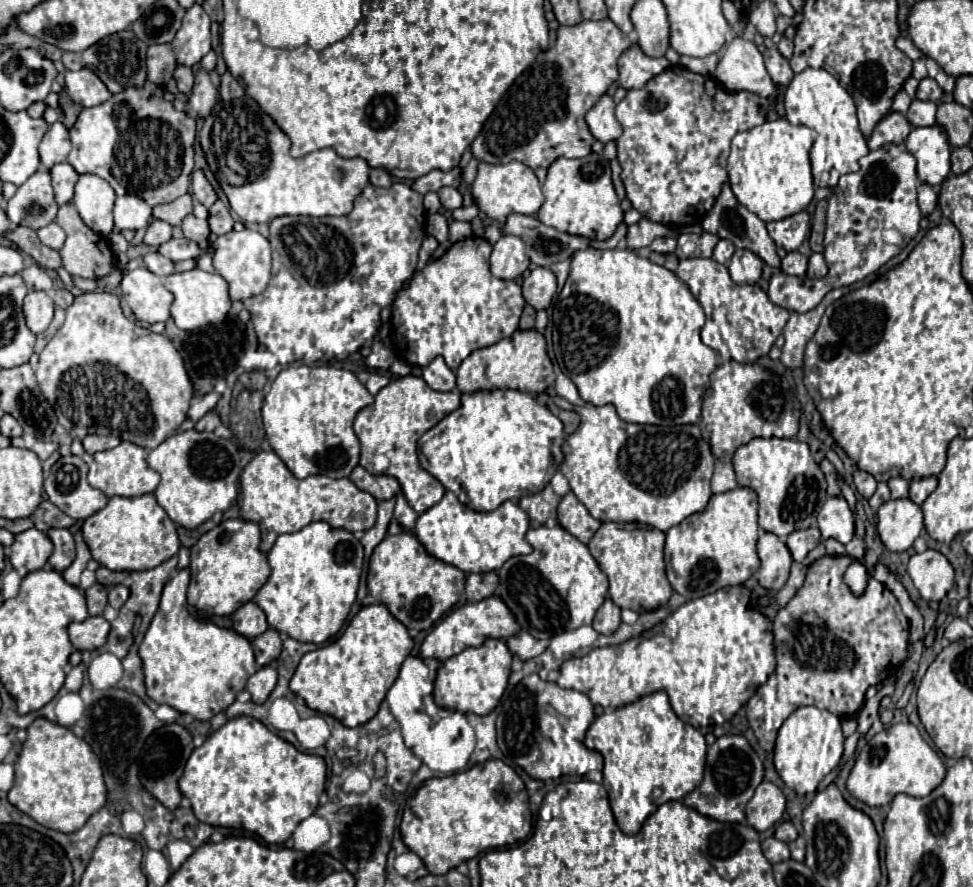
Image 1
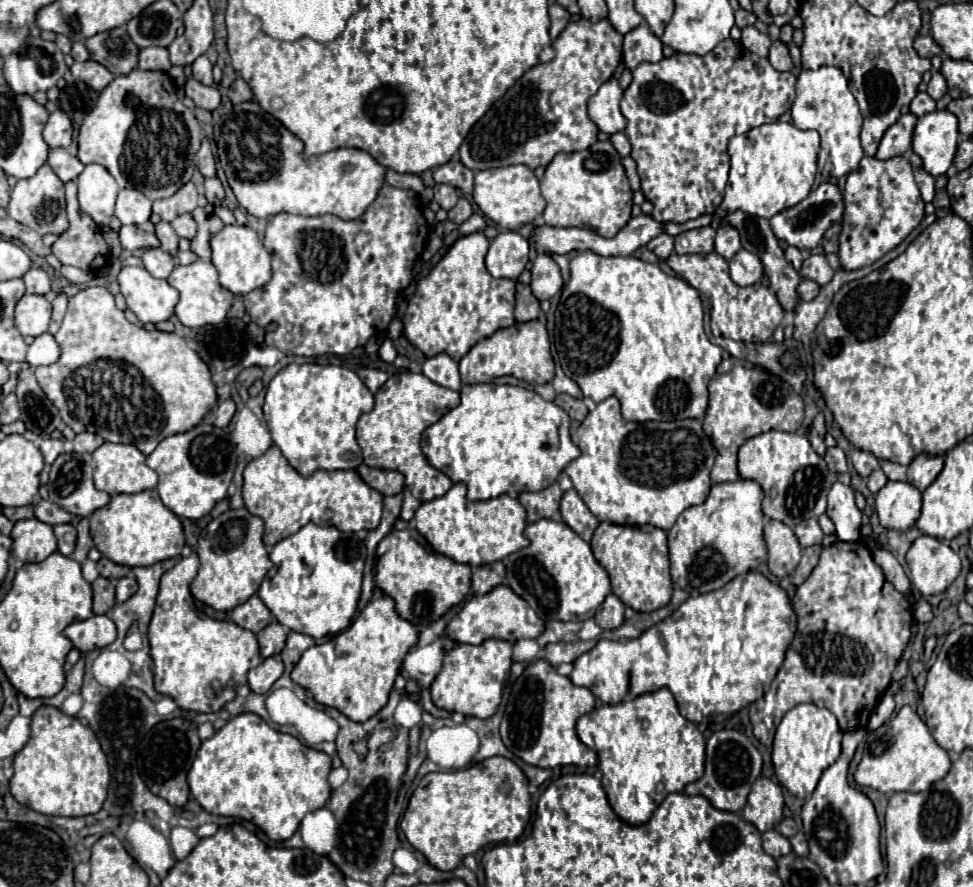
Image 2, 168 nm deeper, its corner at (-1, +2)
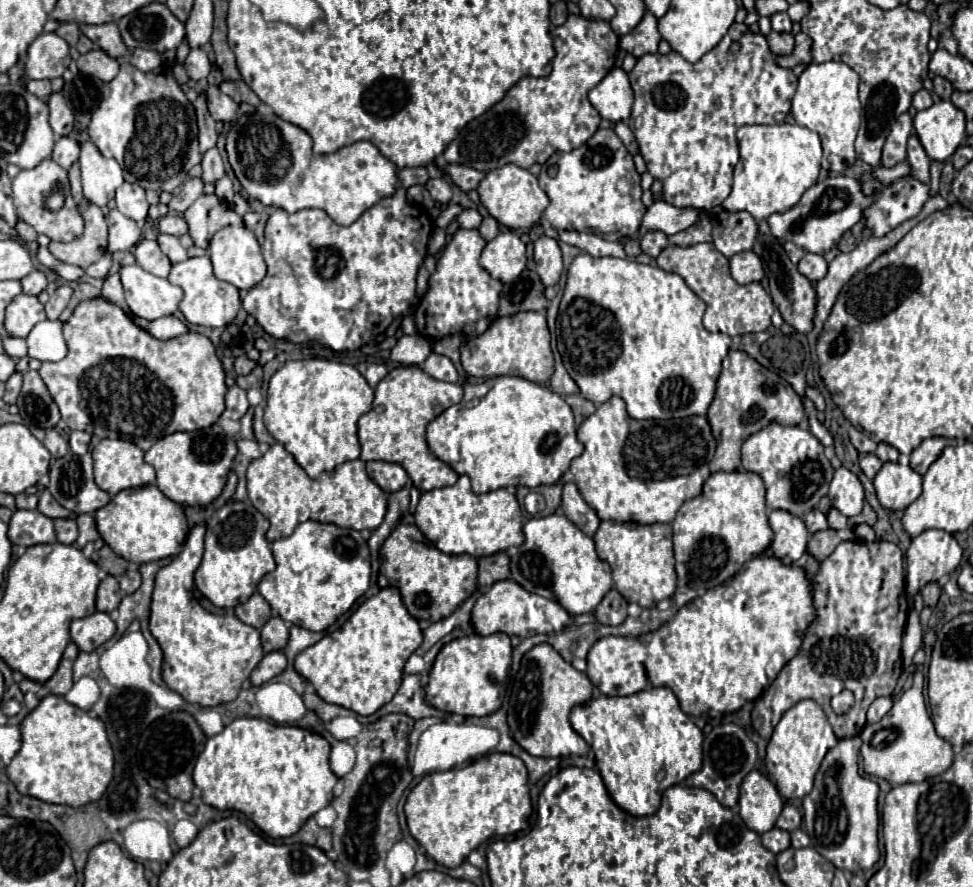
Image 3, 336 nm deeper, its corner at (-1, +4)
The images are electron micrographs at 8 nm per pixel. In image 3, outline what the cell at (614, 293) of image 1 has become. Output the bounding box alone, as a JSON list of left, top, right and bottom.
[557,253,731,419]

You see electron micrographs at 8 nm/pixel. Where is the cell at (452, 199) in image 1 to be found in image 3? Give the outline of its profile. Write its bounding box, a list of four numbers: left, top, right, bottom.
[425,177,451,203]

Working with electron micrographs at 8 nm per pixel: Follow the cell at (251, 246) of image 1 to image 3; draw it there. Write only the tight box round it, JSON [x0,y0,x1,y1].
[209,227,267,289]

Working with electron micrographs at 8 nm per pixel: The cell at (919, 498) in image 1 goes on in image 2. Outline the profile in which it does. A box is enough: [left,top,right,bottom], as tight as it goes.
[907,455,943,491]

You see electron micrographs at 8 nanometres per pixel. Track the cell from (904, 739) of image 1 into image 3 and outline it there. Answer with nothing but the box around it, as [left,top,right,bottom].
[859,671,953,783]

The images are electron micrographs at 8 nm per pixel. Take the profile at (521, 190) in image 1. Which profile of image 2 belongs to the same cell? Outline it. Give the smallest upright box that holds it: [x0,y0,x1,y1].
[473,165,545,229]

